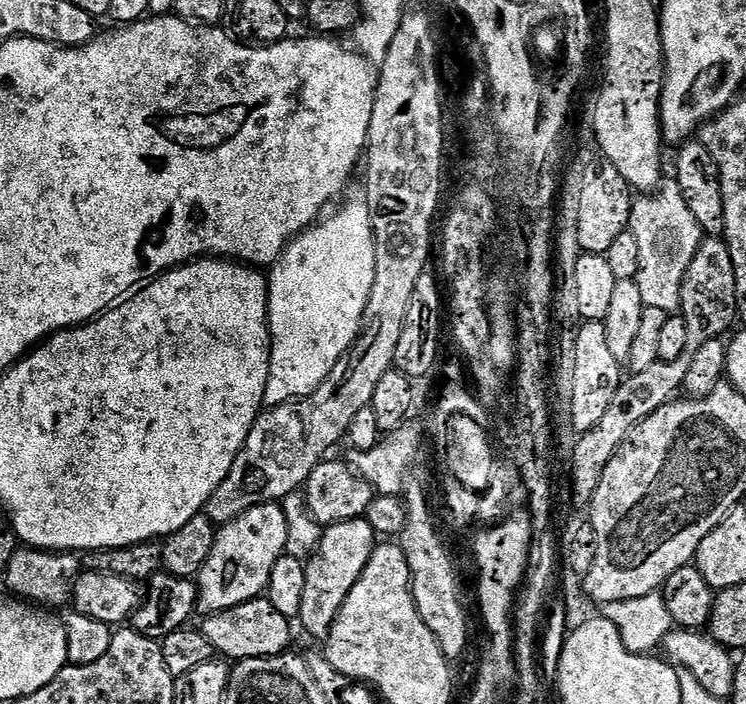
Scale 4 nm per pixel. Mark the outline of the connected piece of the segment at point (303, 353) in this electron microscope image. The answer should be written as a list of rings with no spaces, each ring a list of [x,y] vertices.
[[[363,199],[352,200],[341,212],[327,216],[291,241],[267,273],[270,355],[264,403],[268,408],[291,404],[318,390],[330,370],[352,347],[366,320],[376,265],[376,239],[367,203]]]

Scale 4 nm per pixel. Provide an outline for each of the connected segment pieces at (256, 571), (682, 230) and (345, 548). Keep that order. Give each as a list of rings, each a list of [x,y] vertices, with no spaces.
[[[279,503],[259,504],[234,518],[217,531],[216,545],[206,558],[198,577],[198,608],[211,614],[230,610],[247,600],[257,599],[267,589],[274,562],[285,555],[288,546],[288,523]]]
[[[675,178],[661,179],[660,187],[655,192],[640,194],[633,199],[628,231],[632,232],[634,239],[638,241],[638,274],[635,281],[642,293],[644,306],[669,314],[679,313],[686,270],[690,270],[690,262],[694,262],[694,254],[698,254],[698,248],[705,240],[706,234],[698,226],[698,218],[690,214],[690,206],[686,206],[686,198],[682,198],[682,190]]]
[[[349,518],[337,524],[327,525],[321,531],[320,545],[306,561],[306,587],[302,593],[302,610],[298,624],[319,642],[327,641],[334,618],[346,602],[346,594],[354,590],[354,582],[362,574],[370,554],[376,549],[378,537],[366,518]]]

